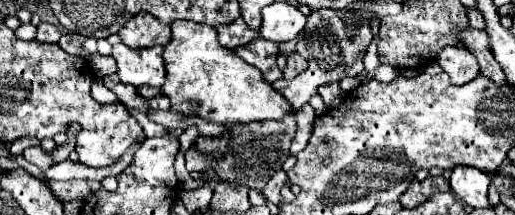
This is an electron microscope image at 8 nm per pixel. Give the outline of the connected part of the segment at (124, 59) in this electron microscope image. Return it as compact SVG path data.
M123 43L113 45L111 53L119 67L121 83L129 83L133 87L151 85L161 87L165 83L165 63L163 63L163 47L151 49L131 49Z

